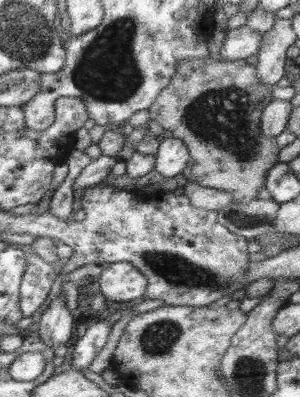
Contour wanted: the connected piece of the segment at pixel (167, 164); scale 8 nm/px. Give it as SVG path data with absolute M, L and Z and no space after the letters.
M176 137L163 138L158 143L155 163L153 169L163 175L163 177L173 177L177 173L182 173L182 169L187 166L190 155L186 145Z

